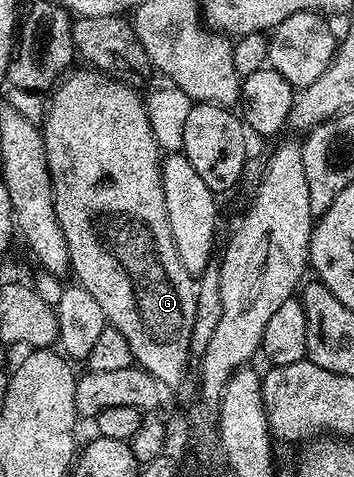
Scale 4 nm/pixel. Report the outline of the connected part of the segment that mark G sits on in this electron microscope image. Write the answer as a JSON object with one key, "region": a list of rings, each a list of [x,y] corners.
{"region":[[[99,69],[76,70],[69,70],[56,84],[42,120],[54,209],[70,249],[70,271],[73,276],[76,274],[75,282],[98,301],[110,326],[126,337],[133,360],[149,371],[157,383],[165,388],[176,387],[188,375],[197,284],[194,276],[186,273],[170,233],[160,176],[162,152],[150,125],[148,105],[142,95],[140,99],[137,88]]]}

